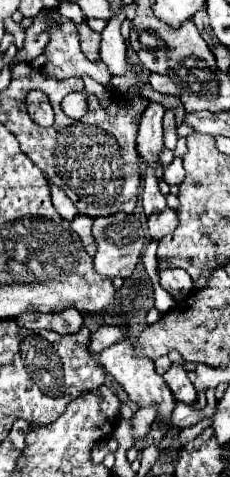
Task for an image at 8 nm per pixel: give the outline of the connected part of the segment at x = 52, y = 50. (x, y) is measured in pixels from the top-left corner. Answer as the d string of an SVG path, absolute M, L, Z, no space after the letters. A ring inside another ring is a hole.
M70 19L52 21L50 25L50 43L44 51L48 57L48 63L44 65L44 71L50 75L70 77L70 75L94 75L94 79L102 85L110 85L112 75L108 73L106 65L102 61L90 63L84 53L80 51L80 37Z

